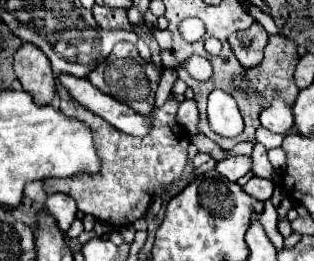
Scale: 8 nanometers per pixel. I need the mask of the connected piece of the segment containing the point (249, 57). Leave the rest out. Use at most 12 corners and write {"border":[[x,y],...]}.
{"border":[[260,23],[228,42],[242,66],[262,61],[268,33]]}

